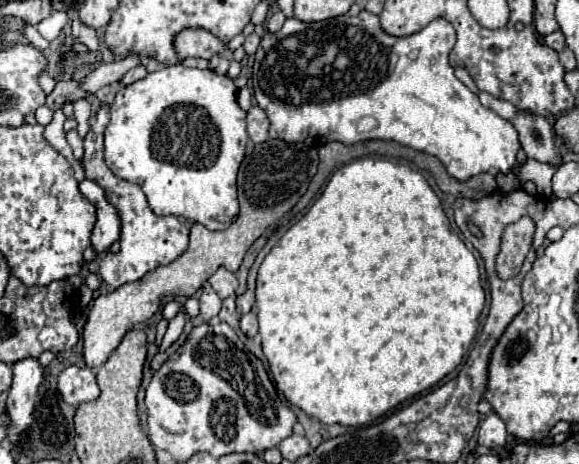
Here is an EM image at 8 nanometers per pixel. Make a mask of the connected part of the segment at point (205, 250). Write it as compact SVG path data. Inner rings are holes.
M270 139L260 145L254 145L252 153L242 161L238 171L238 203L240 213L232 221L232 225L224 231L208 231L204 225L194 223L190 229L190 245L188 251L182 253L166 267L158 267L148 271L140 281L126 283L112 293L104 293L94 299L94 305L88 313L82 339L84 339L84 363L90 369L102 367L110 353L118 347L124 333L146 319L150 319L164 297L194 295L202 283L220 267L228 267L236 271L242 263L244 253L250 245L278 219L282 219L296 201L306 193L308 183L312 181L318 167L318 151L316 147L306 147L304 143L286 143L280 139Z

